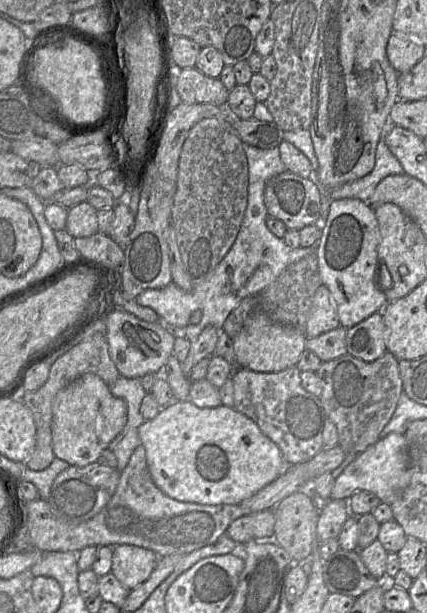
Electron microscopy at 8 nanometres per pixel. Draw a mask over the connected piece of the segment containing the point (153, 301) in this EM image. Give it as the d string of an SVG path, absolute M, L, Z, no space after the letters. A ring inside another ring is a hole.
M243 142L243 148L248 160L248 203L237 238L223 260L214 269L211 276L204 282L186 292L171 282L160 289L146 289L135 299L145 307L153 309L170 326L171 333L184 335L190 341L195 341L206 326L214 326L222 330L229 314L240 304L243 298L258 295L271 284L283 270L312 253L317 253L328 213L321 214L316 222L318 227L317 240L311 247L291 248L286 245L284 238L275 236L267 227L267 208L264 202L265 186L269 179L285 172L285 164L280 158L279 148L261 149ZM201 310L203 315L199 323L189 324L191 314Z

